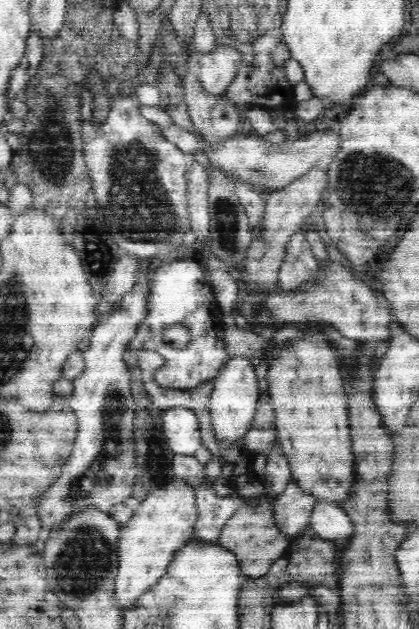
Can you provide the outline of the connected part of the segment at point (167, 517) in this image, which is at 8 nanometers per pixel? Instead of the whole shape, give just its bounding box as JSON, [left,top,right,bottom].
[115,479,198,611]

